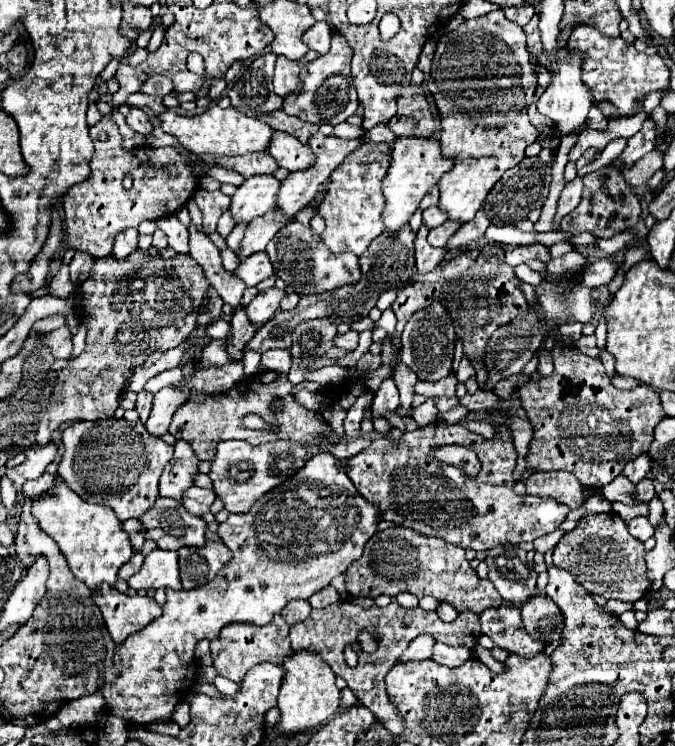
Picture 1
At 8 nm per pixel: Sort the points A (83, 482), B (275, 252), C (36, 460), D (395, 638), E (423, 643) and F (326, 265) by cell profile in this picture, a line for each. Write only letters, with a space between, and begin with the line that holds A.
A
B F
C
D
E

